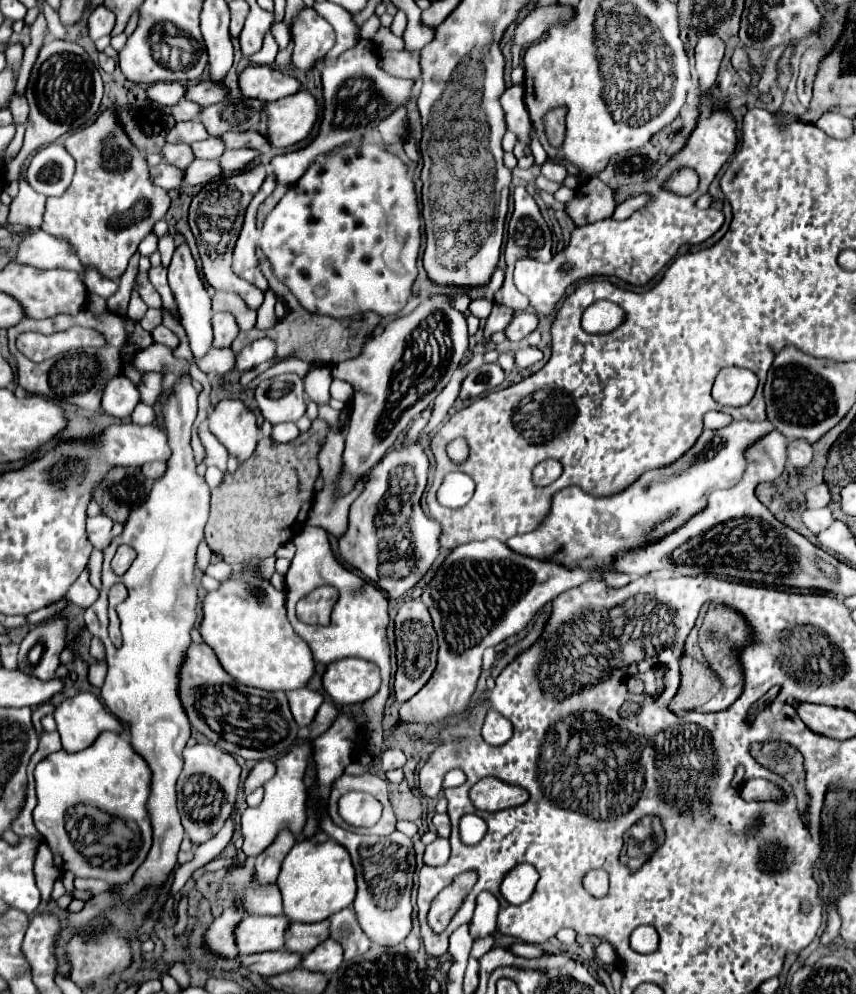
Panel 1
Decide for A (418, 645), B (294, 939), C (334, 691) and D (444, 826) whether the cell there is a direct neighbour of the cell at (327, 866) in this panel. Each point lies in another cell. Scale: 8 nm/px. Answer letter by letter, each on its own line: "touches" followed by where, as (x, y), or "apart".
A: apart
B: touches (308, 922)
C: apart
D: apart

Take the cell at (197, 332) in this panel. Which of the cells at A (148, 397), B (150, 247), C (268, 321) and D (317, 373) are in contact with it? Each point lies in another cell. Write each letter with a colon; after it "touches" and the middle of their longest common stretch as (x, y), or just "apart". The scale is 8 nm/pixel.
A: apart
B: apart
C: apart
D: apart

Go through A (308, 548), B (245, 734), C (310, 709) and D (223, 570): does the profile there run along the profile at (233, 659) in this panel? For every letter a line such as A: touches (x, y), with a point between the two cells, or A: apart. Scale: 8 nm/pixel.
A: touches (294, 629)
B: touches (234, 677)
C: touches (296, 689)
D: touches (229, 577)

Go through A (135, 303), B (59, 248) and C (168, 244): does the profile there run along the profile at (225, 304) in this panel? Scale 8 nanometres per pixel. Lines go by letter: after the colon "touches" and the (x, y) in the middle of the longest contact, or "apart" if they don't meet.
A: apart
B: apart
C: apart

